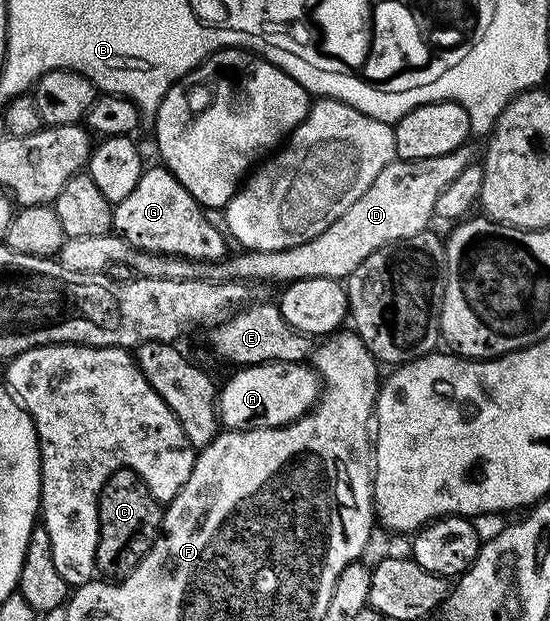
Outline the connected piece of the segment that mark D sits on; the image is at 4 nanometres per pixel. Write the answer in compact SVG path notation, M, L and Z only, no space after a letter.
M466 143L447 155L439 155L431 159L411 159L402 161L395 159L379 175L375 175L375 183L327 227L315 239L307 243L299 243L283 251L255 251L247 249L237 254L226 256L220 263L202 263L186 261L184 257L163 257L159 253L145 253L142 249L129 246L118 237L116 232L107 235L90 235L84 239L68 238L59 252L59 260L67 271L80 273L103 273L114 265L128 265L134 274L142 277L162 277L186 281L200 279L203 281L281 281L288 283L312 277L336 277L348 279L379 247L387 247L399 239L407 239L411 235L419 235L430 228L435 217L435 199L443 195L443 187L451 183L468 165L474 164L472 144Z

